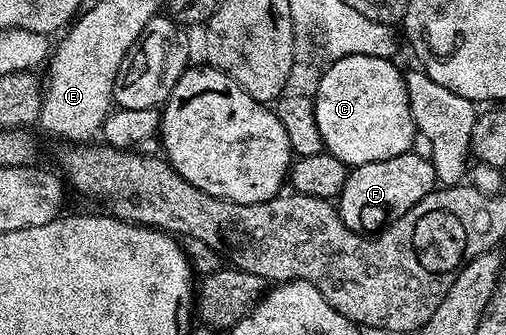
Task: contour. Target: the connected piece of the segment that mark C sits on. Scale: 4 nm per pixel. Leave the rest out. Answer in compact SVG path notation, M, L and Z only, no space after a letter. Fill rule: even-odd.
M344 56L331 60L324 76L316 83L314 102L318 119L318 133L322 133L324 150L338 157L338 161L348 164L349 168L366 165L374 161L386 161L390 157L407 155L411 152L412 142L418 134L416 122L410 113L410 101L406 97L404 71L395 67L392 59L368 56Z

